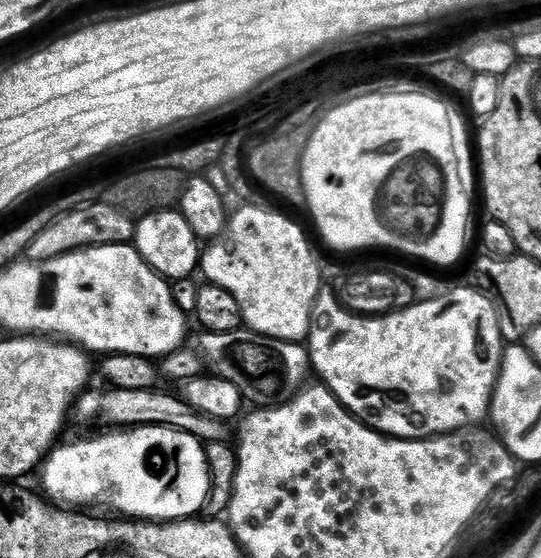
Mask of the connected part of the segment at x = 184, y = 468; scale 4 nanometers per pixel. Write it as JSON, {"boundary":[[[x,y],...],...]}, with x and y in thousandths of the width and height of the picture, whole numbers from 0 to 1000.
{"boundary":[[[275,763],[270,774],[259,767],[244,767],[235,774],[211,774],[218,778],[203,778],[189,785],[170,785],[165,792],[133,792],[128,799],[116,796],[105,797],[102,805],[87,815],[85,826],[79,830],[78,844],[81,842],[81,875],[89,882],[87,891],[102,896],[105,901],[128,900],[128,909],[148,910],[153,900],[170,900],[176,892],[185,892],[190,885],[207,885],[207,892],[214,898],[214,907],[224,914],[224,923],[235,925],[244,932],[272,932],[281,939],[298,935],[329,935],[335,932],[355,932],[364,927],[377,912],[377,901],[384,898],[384,878],[392,873],[392,862],[384,857],[384,826],[377,815],[379,794],[368,785],[351,781],[335,771],[323,771],[312,763]]]}

